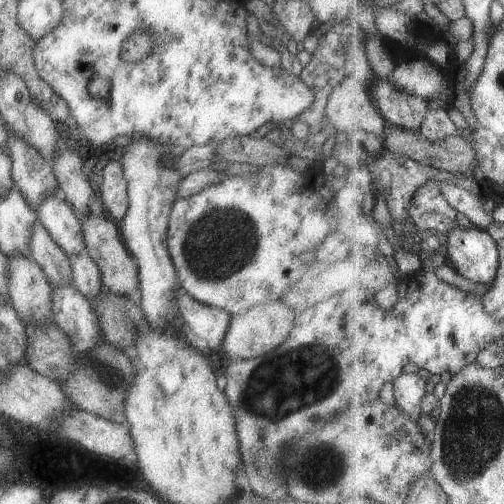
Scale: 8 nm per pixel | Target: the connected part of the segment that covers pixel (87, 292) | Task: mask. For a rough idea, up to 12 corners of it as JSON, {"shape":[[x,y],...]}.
{"shape":[[88,253],[69,256],[73,285],[93,302],[106,288]]}

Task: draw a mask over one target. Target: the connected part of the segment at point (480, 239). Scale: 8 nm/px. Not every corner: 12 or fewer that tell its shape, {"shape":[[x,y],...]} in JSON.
{"shape":[[458,226],[448,236],[460,274],[496,280],[501,250],[487,229]]}

